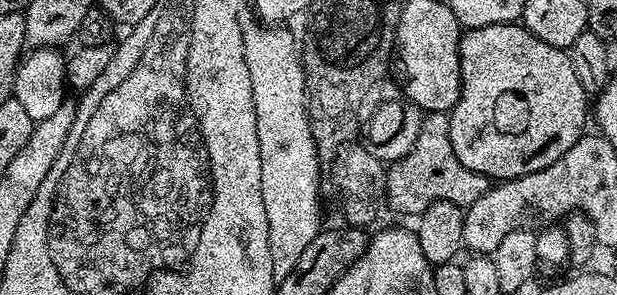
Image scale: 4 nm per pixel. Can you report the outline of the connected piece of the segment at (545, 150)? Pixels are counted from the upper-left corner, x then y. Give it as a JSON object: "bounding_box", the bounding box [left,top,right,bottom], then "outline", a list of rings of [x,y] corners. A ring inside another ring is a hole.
{"bounding_box":[449,22,589,180],"outline":[[[506,22],[505,24],[489,24],[485,28],[476,30],[467,30],[459,40],[459,60],[461,62],[461,92],[457,104],[449,111],[449,140],[453,144],[453,152],[457,152],[457,160],[461,160],[461,164],[465,164],[465,168],[478,174],[484,174],[488,180],[520,178],[529,172],[541,172],[541,168],[549,168],[549,164],[553,164],[558,158],[565,156],[565,152],[569,152],[569,148],[573,148],[573,144],[577,144],[577,140],[582,138],[588,129],[589,96],[585,92],[585,88],[581,88],[581,80],[577,80],[577,72],[573,72],[570,53],[567,50],[558,50],[553,44],[545,44],[545,40],[533,36],[533,32],[529,32],[526,26]]]}

